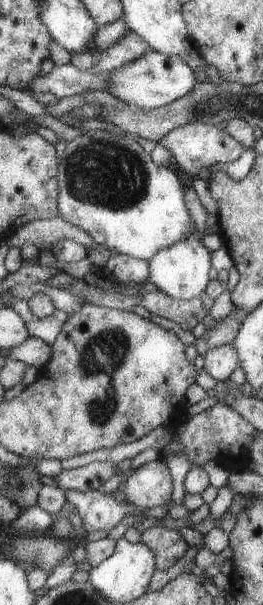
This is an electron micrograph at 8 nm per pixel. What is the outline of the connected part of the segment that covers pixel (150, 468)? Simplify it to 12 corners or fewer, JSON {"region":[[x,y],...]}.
{"region":[[157,458],[130,472],[125,502],[166,504],[171,476]]}

